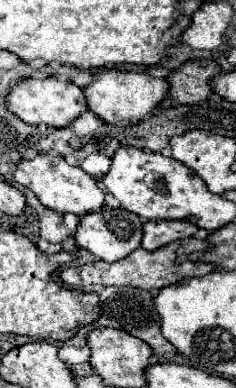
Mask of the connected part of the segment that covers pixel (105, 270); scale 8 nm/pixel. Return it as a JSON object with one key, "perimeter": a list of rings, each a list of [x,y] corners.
{"perimeter":[[[184,238],[184,240],[176,240],[164,248],[158,250],[144,250],[142,246],[136,248],[132,254],[128,254],[124,260],[118,262],[102,262],[102,260],[94,260],[90,264],[84,264],[84,278],[82,278],[82,270],[80,268],[66,268],[60,274],[60,280],[68,286],[88,286],[88,284],[104,284],[104,286],[134,286],[134,288],[144,288],[148,292],[156,292],[160,288],[172,286],[184,278],[190,276],[204,276],[208,272],[214,270],[212,264],[204,264],[204,262],[184,262],[184,264],[174,264],[176,256],[180,254],[190,254],[196,250],[206,250],[210,248],[210,244],[206,240],[198,240],[198,238]]]}

